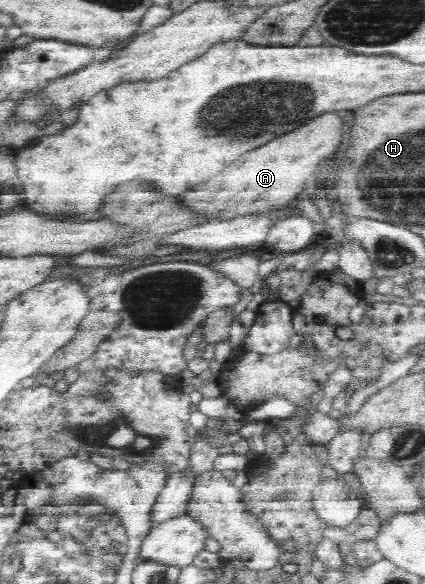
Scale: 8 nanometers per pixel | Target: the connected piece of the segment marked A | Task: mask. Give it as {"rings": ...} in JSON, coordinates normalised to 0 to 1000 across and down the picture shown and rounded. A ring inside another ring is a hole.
{"rings":[[[767,190],[748,200],[734,200],[701,221],[574,262],[574,269],[555,272],[508,303],[480,310],[480,317],[466,317],[456,327],[442,327],[433,344],[482,368],[504,368],[499,361],[518,361],[518,372],[551,372],[584,361],[631,361],[645,351],[673,351],[715,320],[715,310],[739,293],[739,286],[762,269],[793,264],[795,252],[805,248],[805,217],[809,207],[798,190]]]}

